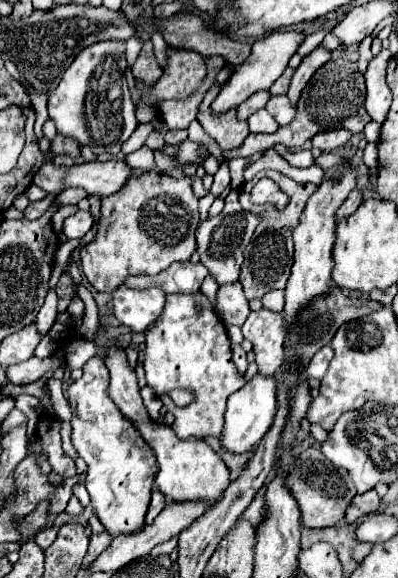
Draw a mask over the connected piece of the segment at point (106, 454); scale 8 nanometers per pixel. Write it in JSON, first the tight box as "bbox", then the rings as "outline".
{"bbox":[67,357,157,537],"outline":[[[91,357],[83,365],[83,377],[69,385],[67,401],[73,411],[71,443],[87,465],[85,485],[91,495],[91,505],[105,529],[117,537],[143,529],[157,461],[155,453],[143,441],[133,423],[123,417],[121,411],[115,409],[115,403],[107,397],[107,375],[109,371],[103,365],[103,359]]]}

